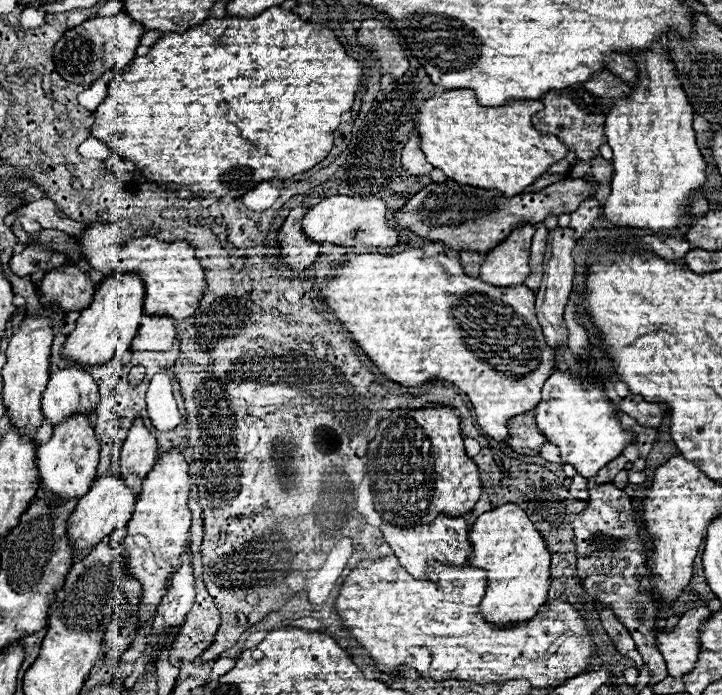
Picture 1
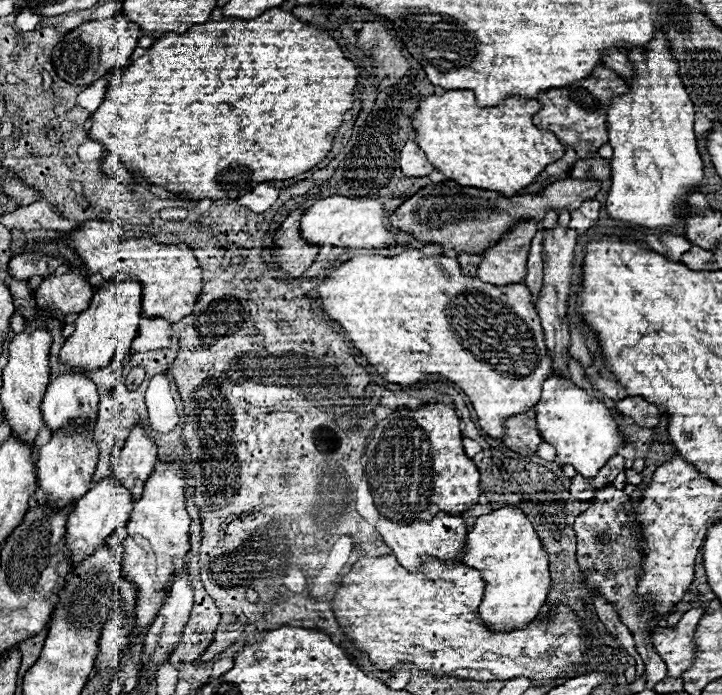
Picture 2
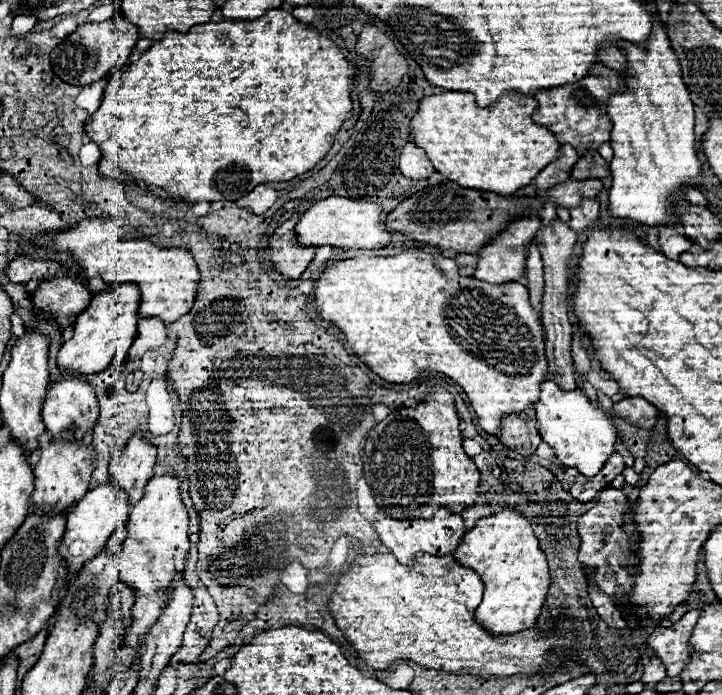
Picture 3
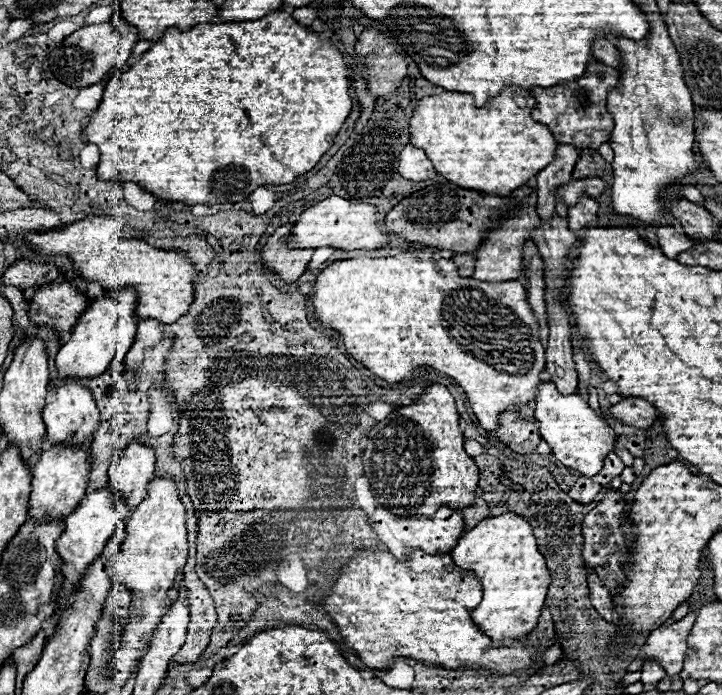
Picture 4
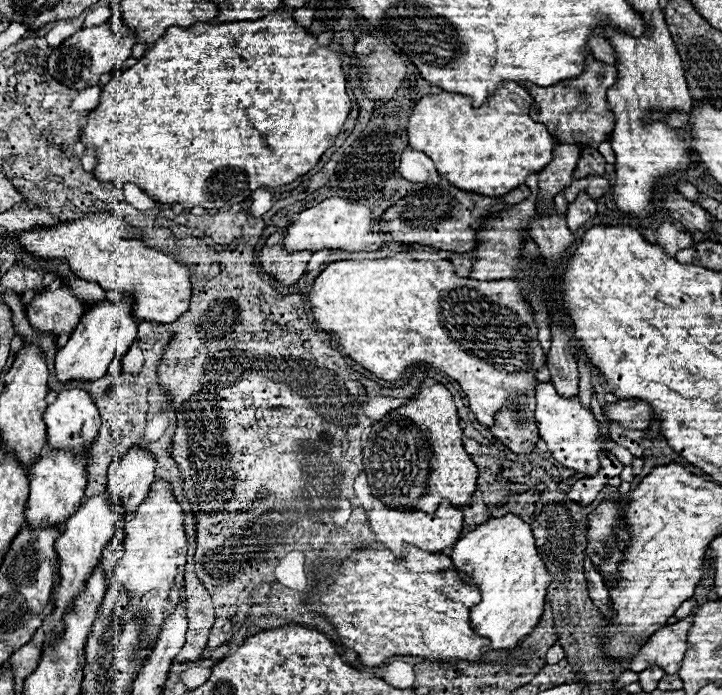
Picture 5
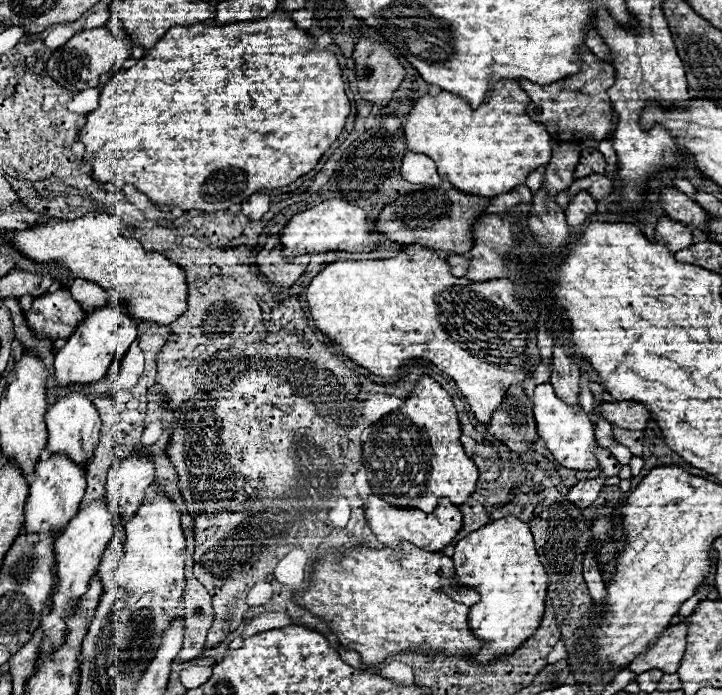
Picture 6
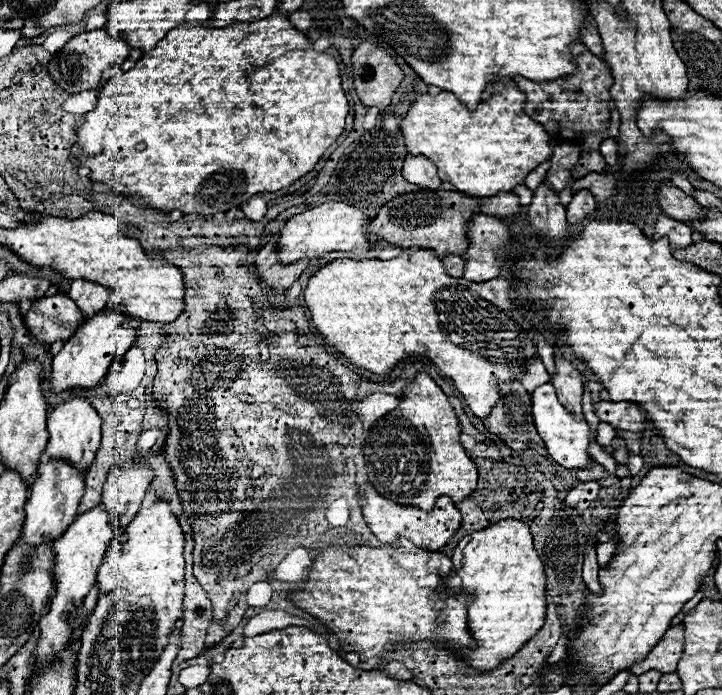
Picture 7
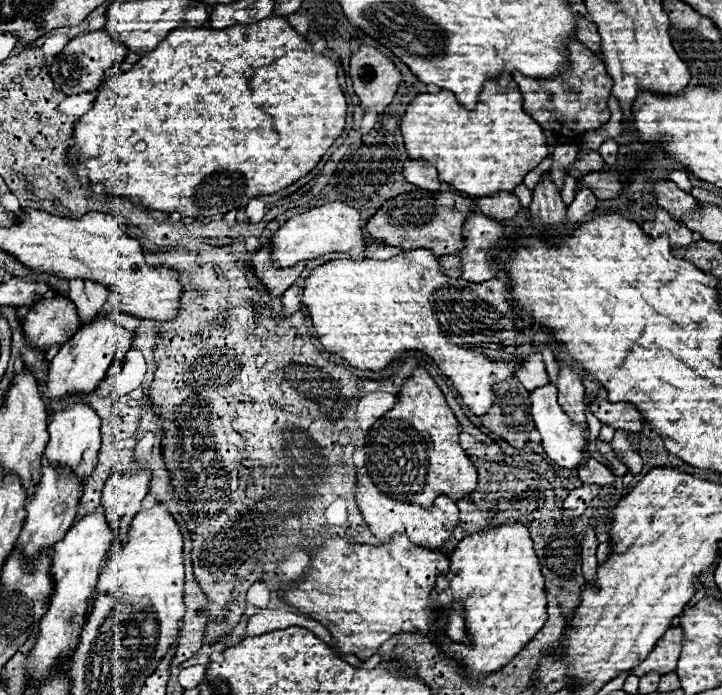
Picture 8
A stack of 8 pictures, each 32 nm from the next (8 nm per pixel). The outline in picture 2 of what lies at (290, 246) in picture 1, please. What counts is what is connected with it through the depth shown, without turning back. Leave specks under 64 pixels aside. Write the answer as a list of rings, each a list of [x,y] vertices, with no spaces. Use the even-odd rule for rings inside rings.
[[[294,210],[274,234],[274,248],[280,252],[272,252],[272,256],[282,266],[280,270],[284,270],[288,278],[300,278],[318,254],[318,246],[304,244],[298,232],[300,216],[302,212]]]

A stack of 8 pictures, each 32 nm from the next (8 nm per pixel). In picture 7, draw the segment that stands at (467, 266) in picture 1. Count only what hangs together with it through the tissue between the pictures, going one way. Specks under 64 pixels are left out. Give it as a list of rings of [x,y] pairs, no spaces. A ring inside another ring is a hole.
[[[446,256],[446,258],[442,258],[442,262],[444,262],[444,268],[448,270],[450,276],[460,278],[464,274],[464,270],[462,270],[464,268],[464,260],[460,256]]]

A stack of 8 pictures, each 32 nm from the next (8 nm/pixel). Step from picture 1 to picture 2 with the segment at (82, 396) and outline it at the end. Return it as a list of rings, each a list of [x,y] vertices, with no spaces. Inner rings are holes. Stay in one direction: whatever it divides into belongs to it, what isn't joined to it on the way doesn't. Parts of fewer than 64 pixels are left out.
[[[62,372],[50,380],[42,400],[46,426],[56,434],[72,420],[82,420],[86,428],[98,416],[98,394],[92,380],[82,372]]]

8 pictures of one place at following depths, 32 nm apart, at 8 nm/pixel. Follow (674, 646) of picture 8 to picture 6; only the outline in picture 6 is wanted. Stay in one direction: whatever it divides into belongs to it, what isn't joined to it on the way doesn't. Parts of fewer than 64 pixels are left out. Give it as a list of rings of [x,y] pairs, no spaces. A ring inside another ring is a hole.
[[[680,622],[676,626],[668,626],[664,634],[648,648],[646,654],[636,658],[628,670],[634,674],[642,674],[646,670],[658,668],[666,674],[674,674],[678,670],[678,664],[686,650],[686,622]]]

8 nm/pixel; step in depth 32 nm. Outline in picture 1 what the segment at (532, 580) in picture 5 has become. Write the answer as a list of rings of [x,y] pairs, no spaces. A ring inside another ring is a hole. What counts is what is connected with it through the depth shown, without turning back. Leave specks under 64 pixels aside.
[[[502,504],[482,514],[468,534],[472,554],[468,562],[486,572],[488,590],[480,604],[486,622],[496,626],[516,626],[532,620],[546,604],[550,588],[550,552],[528,514],[516,504]]]

